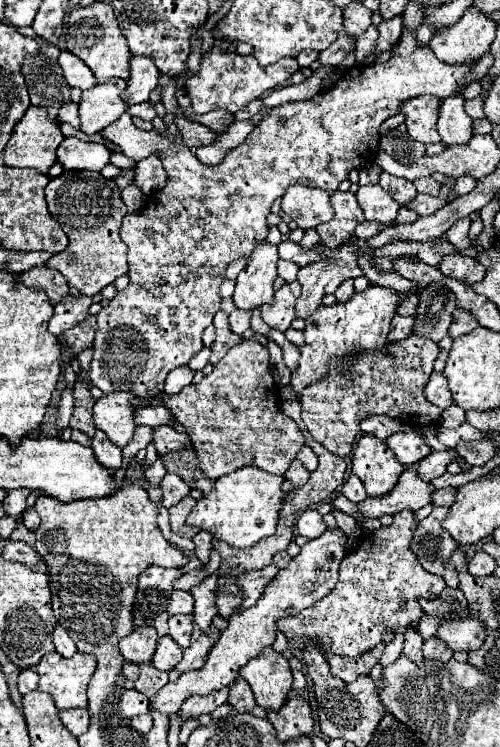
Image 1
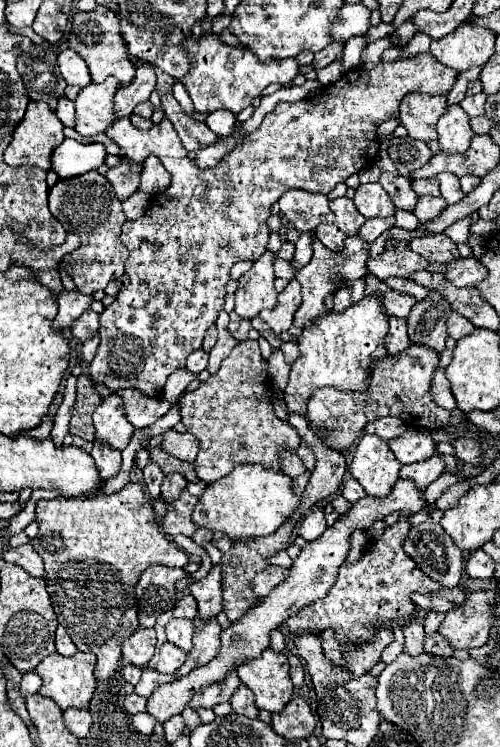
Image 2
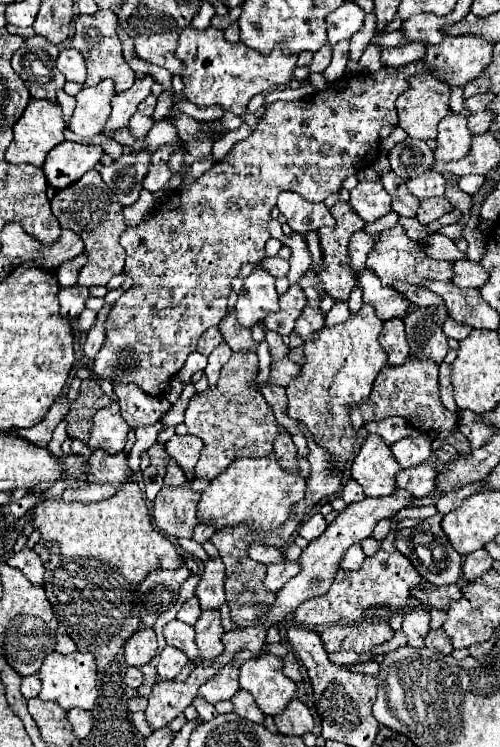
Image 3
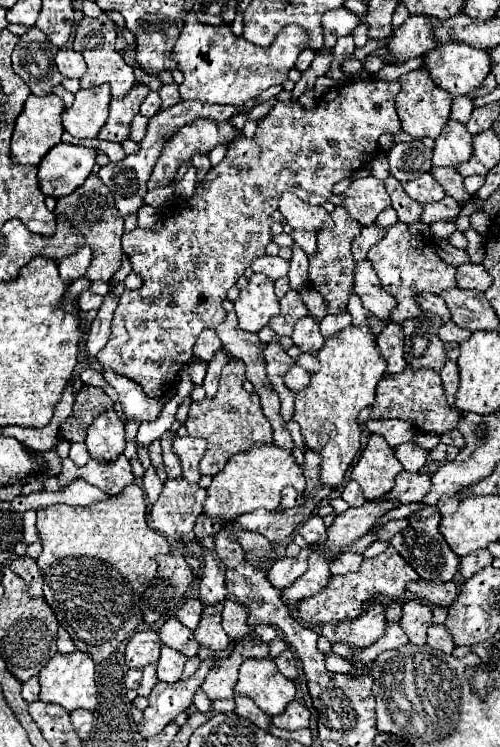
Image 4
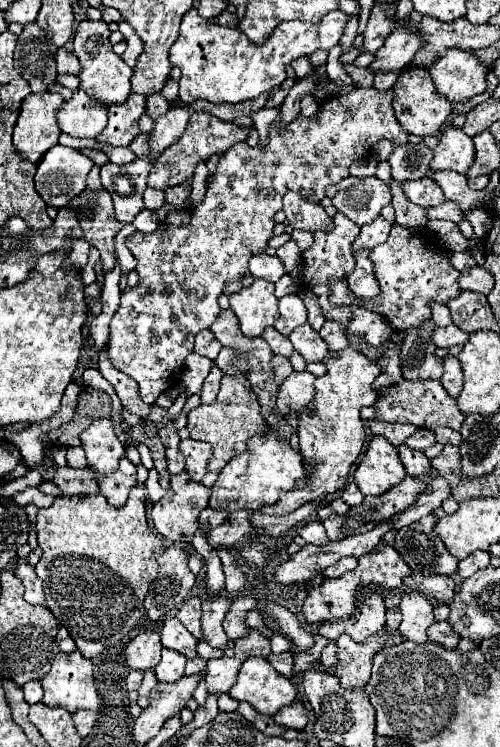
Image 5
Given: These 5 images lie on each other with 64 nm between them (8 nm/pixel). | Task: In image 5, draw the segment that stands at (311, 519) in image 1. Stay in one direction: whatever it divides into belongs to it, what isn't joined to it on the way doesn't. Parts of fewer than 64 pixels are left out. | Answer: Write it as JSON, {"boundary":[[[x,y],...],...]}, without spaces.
{"boundary":[[[320,520],[306,522],[306,524],[298,530],[298,534],[300,534],[308,544],[324,546],[324,544],[328,544],[328,542],[330,542],[330,540],[328,540],[328,536],[326,536],[326,530],[324,530],[324,526],[322,526],[322,522],[320,522]]]}

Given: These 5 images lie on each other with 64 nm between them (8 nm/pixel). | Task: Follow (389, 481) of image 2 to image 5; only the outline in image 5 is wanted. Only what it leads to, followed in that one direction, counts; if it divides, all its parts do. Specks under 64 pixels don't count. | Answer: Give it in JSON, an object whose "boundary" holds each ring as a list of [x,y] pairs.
{"boundary":[[[374,436],[354,472],[354,482],[364,496],[380,496],[404,476],[406,470],[398,458],[398,450],[384,436]]]}

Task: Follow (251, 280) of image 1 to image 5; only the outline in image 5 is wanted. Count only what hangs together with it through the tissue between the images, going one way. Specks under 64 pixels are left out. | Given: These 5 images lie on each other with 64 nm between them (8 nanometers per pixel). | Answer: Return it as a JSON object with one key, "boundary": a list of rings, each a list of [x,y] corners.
{"boundary":[[[256,278],[252,286],[230,296],[230,308],[240,318],[240,330],[244,336],[260,336],[266,326],[272,326],[278,318],[278,298],[274,296],[274,284]]]}

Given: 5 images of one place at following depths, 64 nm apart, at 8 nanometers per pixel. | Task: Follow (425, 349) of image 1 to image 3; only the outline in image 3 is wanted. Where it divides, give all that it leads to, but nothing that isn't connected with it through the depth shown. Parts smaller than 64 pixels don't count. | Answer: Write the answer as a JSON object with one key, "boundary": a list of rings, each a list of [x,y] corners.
{"boundary":[[[408,356],[408,360],[400,366],[386,364],[382,372],[376,376],[372,394],[366,402],[350,408],[350,422],[354,432],[358,432],[366,422],[382,420],[388,416],[400,416],[410,426],[422,430],[422,432],[446,432],[456,426],[456,412],[450,412],[442,406],[438,396],[438,364],[430,358],[414,358]]]}

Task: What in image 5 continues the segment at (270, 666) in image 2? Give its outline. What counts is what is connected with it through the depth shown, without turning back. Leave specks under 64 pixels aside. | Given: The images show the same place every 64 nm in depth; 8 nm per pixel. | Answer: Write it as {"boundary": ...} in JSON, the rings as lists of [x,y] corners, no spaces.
{"boundary":[[[248,658],[238,672],[230,696],[254,704],[262,714],[274,716],[280,708],[294,702],[296,688],[292,680],[280,676],[266,658]]]}

